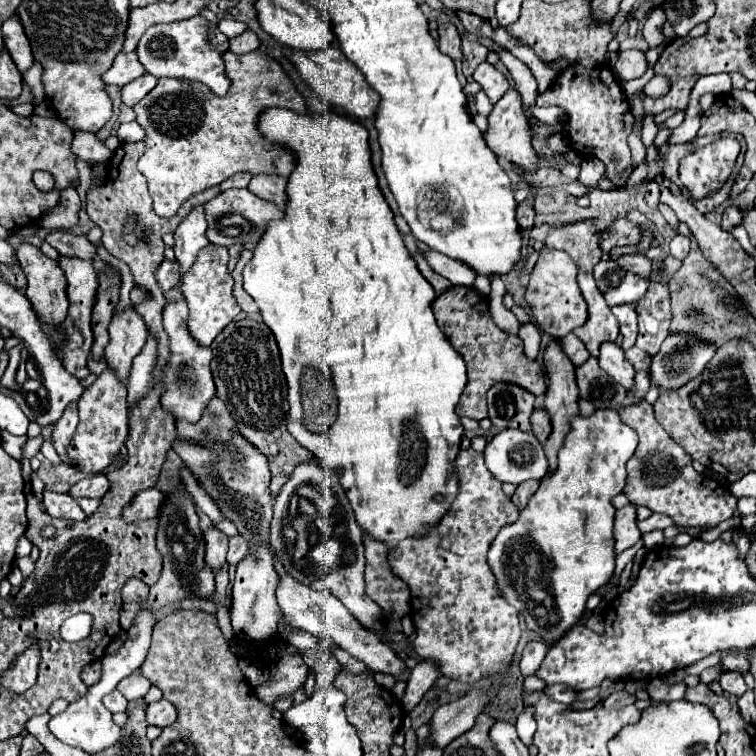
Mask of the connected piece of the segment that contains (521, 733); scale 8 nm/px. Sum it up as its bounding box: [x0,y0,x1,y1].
[515,706,537,746]

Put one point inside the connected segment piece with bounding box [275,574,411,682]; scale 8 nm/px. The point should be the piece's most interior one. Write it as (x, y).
(320, 613)

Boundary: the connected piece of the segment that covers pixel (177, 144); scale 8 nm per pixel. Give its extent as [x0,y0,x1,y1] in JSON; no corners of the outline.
[133,50,309,218]

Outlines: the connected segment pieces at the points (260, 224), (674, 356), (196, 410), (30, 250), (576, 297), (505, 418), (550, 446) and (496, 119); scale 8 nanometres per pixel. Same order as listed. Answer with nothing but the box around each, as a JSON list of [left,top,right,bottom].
[[205,188,285,246],[649,334,713,390],[163,300,215,420],[17,242,69,326],[525,248,589,338],[487,384,535,432],[543,340,579,474],[483,88,539,174]]

